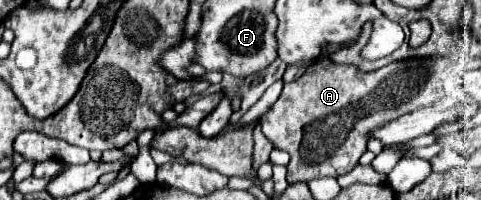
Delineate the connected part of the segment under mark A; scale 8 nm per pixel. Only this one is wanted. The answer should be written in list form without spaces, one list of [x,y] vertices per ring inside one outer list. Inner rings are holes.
[[[438,56],[438,58],[408,58],[394,64],[388,64],[384,68],[372,70],[372,72],[360,72],[354,66],[342,66],[332,62],[320,62],[306,74],[302,74],[298,80],[284,84],[284,90],[272,110],[268,110],[260,118],[260,128],[264,136],[274,142],[276,148],[286,150],[290,154],[288,164],[288,182],[308,182],[312,178],[332,176],[338,178],[340,174],[350,172],[358,158],[366,152],[366,144],[370,140],[370,130],[376,130],[382,126],[382,122],[390,122],[394,118],[400,118],[402,114],[414,112],[418,108],[430,106],[442,98],[442,82],[450,74],[452,66],[456,62],[456,56]],[[332,162],[340,162],[340,166],[332,166]]]

